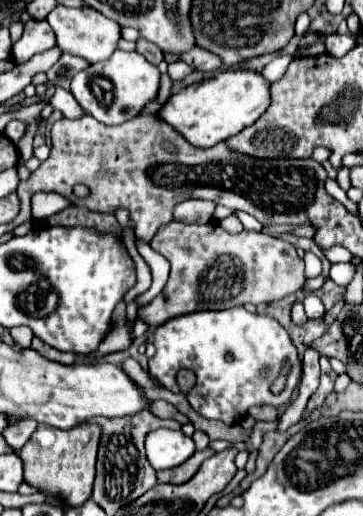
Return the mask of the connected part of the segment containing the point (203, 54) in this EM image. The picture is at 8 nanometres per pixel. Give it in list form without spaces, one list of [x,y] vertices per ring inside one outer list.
[[[194,46],[188,52],[184,52],[184,56],[168,56],[168,52],[164,52],[164,60],[168,64],[172,64],[172,62],[186,62],[194,70],[203,72],[213,72],[222,66],[222,62],[218,56],[212,54],[212,52],[208,52],[208,50],[198,48],[198,46]]]

